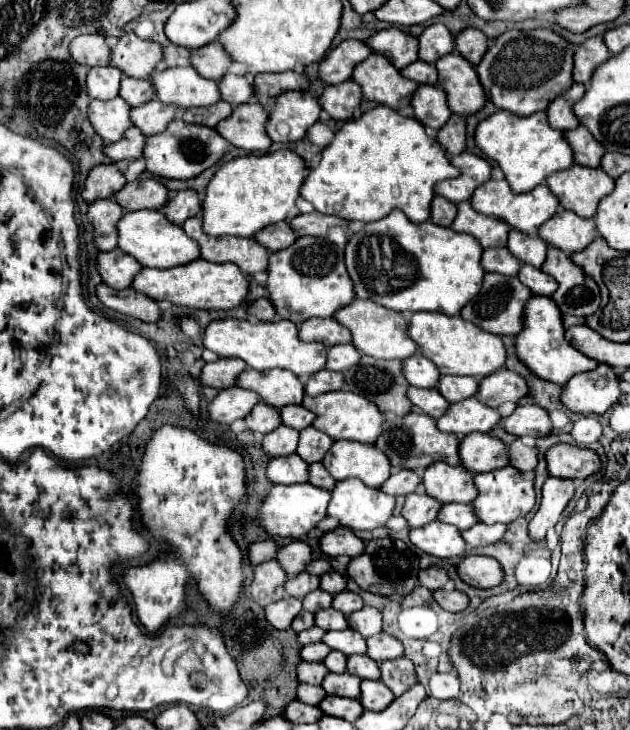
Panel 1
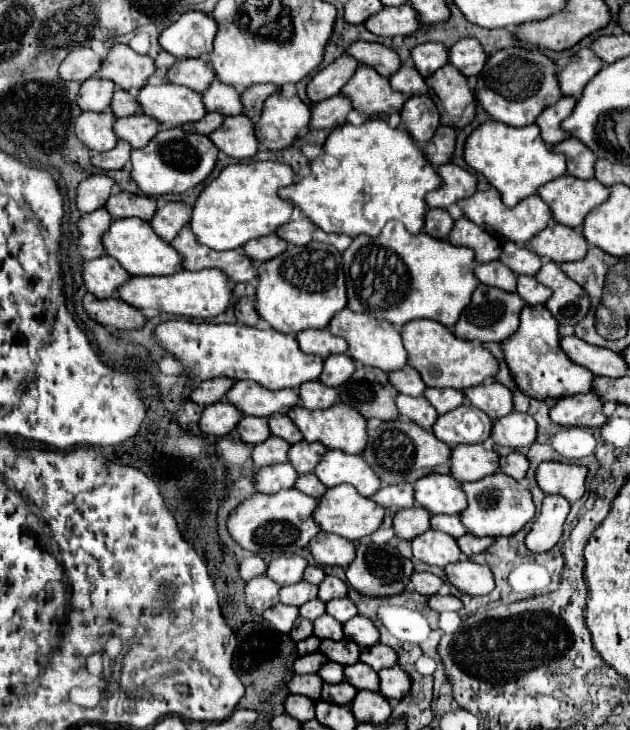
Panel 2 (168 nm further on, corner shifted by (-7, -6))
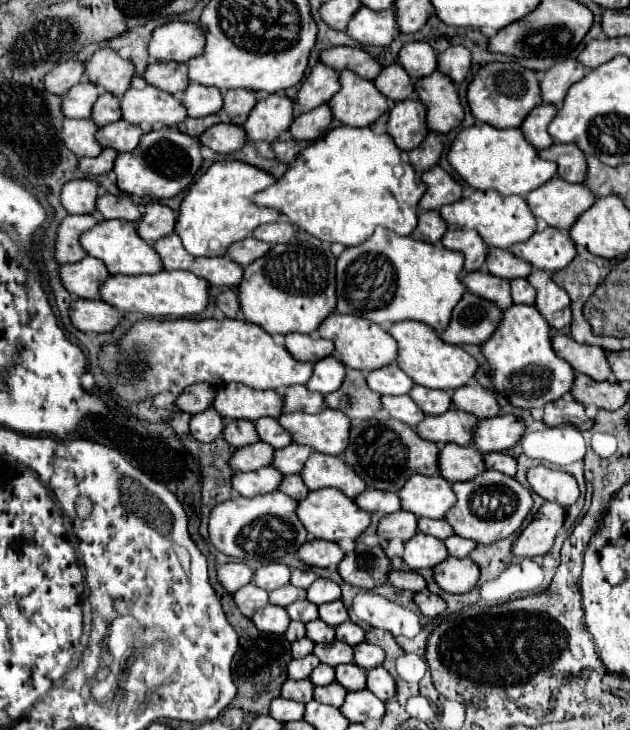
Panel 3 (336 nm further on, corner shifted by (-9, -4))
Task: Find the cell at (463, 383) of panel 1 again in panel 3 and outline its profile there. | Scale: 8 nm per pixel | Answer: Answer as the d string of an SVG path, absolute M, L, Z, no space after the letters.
M414 386L410 390L410 398L418 404L418 408L424 412L424 414L430 414L430 416L438 416L442 412L446 412L450 406L452 406L452 398L448 392L444 390L428 390L424 386Z

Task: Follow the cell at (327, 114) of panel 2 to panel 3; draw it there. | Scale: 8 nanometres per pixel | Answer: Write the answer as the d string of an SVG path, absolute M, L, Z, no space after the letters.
M322 104L322 106L314 108L314 110L294 118L294 122L290 124L288 132L292 134L294 140L314 142L326 132L330 120L332 120L332 112L330 112L330 108L326 104Z

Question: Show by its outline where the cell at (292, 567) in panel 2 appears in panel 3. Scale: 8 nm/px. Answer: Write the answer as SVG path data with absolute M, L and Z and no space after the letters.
M268 564L268 566L262 566L260 570L254 572L254 584L256 586L262 586L264 590L272 592L280 586L286 586L290 582L290 568L284 566L284 564Z

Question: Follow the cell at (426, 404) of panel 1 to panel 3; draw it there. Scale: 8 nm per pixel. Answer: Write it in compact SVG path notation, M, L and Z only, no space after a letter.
M382 396L380 402L382 408L390 412L392 418L408 424L410 428L418 426L418 422L424 418L422 410L418 410L418 406L408 396Z

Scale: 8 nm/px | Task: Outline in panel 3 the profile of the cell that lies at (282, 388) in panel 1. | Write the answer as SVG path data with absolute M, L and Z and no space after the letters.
M226 384L216 390L212 408L224 420L250 420L282 414L282 396L274 390L254 390L242 384Z

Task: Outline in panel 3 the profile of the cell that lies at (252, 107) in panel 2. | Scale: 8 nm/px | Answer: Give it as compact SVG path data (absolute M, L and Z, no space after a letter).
M228 90L224 94L224 106L222 112L230 118L232 124L242 126L246 122L246 116L256 104L256 92L252 90Z

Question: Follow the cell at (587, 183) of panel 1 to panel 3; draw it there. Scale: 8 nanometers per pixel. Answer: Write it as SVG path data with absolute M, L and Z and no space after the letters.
M552 178L526 196L532 214L558 230L568 230L594 200L594 194L584 184L570 184L562 178Z

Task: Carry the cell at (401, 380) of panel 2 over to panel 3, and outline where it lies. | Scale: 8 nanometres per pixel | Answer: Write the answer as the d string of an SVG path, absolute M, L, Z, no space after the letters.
M388 364L388 366L368 372L366 382L368 382L370 390L374 390L376 394L382 394L382 396L384 394L392 394L392 396L408 394L410 388L414 386L414 382L406 374L402 374L402 370L396 364Z

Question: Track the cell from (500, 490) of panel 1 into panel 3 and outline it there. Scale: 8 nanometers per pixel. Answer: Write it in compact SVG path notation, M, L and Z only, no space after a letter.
M486 470L468 482L454 482L452 490L456 494L456 504L446 512L444 520L450 522L454 534L474 540L476 544L494 544L508 538L522 526L522 520L532 508L530 490L520 486L512 476L494 470Z

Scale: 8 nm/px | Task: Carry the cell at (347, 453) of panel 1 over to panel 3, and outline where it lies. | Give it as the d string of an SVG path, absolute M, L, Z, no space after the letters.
M310 452L300 476L308 490L330 486L342 490L342 494L350 498L356 498L366 488L366 482L350 466L346 466L340 456L328 456L320 452Z

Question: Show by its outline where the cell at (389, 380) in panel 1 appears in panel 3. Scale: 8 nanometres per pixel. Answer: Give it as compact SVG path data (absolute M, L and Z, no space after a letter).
M346 370L340 390L324 396L326 408L342 410L348 418L372 418L380 410L380 394L366 386L366 376L360 370Z

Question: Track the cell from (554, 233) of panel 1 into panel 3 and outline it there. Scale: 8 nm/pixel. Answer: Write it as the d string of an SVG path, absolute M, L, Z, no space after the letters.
M546 228L532 234L526 242L514 244L510 252L516 258L528 262L532 268L554 274L558 270L564 270L574 260L576 246L574 242L570 242L570 236L566 232Z

